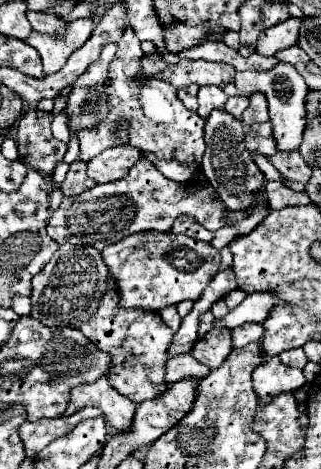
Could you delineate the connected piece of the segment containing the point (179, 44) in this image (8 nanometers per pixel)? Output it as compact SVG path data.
M173 21L171 25L163 27L163 39L169 53L181 53L189 47L203 45L205 41L223 41L225 29L221 25L187 25L185 21Z

